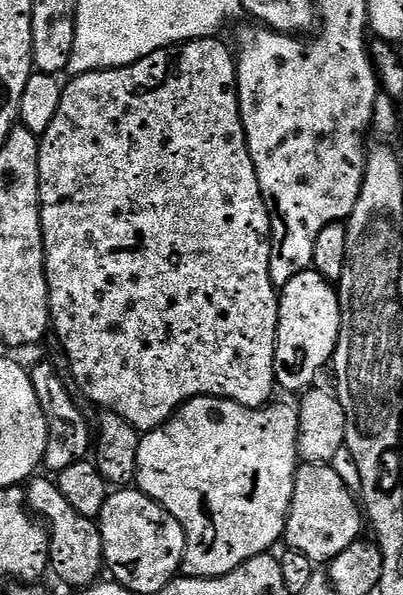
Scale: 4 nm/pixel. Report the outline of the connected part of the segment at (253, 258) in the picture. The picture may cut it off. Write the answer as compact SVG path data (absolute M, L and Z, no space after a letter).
M213 37L213 38L211 38L211 39L191 39L191 41L189 41L189 43L181 43L181 44L179 44L179 45L177 45L177 46L175 46L175 47L163 47L163 48L162 48L162 49L158 49L158 50L157 50L157 51L155 51L155 52L154 52L154 53L150 53L150 54L149 54L149 55L147 55L147 56L146 56L146 57L142 57L142 58L141 58L141 59L139 59L139 60L138 60L138 62L136 62L136 63L131 63L131 64L130 64L130 65L126 65L126 66L125 66L125 67L110 67L110 68L107 68L107 69L105 69L105 70L102 70L102 71L91 71L91 72L90 72L90 73L86 73L86 74L85 74L85 75L77 75L77 76L75 76L75 77L72 77L72 78L69 78L69 79L68 79L68 80L67 80L67 81L68 81L68 82L69 82L69 83L67 83L67 82L65 82L65 83L64 83L64 84L63 84L63 88L64 88L64 92L63 92L63 93L62 93L62 101L61 101L61 102L60 102L60 104L59 104L59 105L58 105L58 113L57 113L57 114L56 114L56 116L55 116L55 117L54 117L54 121L50 121L50 129L46 129L46 133L45 133L45 134L44 134L44 135L41 135L41 136L39 136L39 141L40 141L40 156L39 156L39 157L38 157L38 177L39 177L39 178L40 178L40 220L41 220L41 221L42 221L42 237L43 237L43 238L44 238L44 272L45 272L45 273L46 273L46 281L47 281L47 282L48 282L48 308L49 308L49 309L50 309L50 313L51 313L51 314L52 314L52 318L51 318L51 320L50 320L50 323L51 323L51 326L52 326L52 327L53 327L53 328L54 328L54 335L55 335L55 331L56 331L56 335L57 335L57 337L58 337L58 338L60 338L60 343L61 343L61 345L62 345L62 346L64 346L64 355L65 355L65 357L66 357L66 358L68 358L68 367L69 367L69 369L70 369L70 370L72 370L72 375L73 375L73 377L74 377L74 378L76 378L76 383L77 383L77 385L78 385L78 386L80 386L80 391L81 391L81 393L82 393L82 394L84 394L84 395L85 395L85 397L86 397L86 398L88 398L88 399L89 399L89 401L90 401L90 402L92 402L92 403L97 403L97 405L98 405L98 406L97 406L97 408L100 408L100 409L103 409L103 410L105 410L105 411L112 411L112 412L114 412L114 413L115 413L115 414L116 414L116 415L117 415L117 416L118 416L118 417L122 417L122 418L123 418L123 419L125 419L125 421L126 421L126 422L127 422L127 423L128 423L128 424L130 424L130 425L131 425L131 426L132 426L132 427L135 427L135 428L136 428L136 430L137 430L137 431L139 431L139 432L141 432L141 433L147 433L147 432L149 432L149 431L152 431L152 430L153 430L153 429L155 429L155 428L156 428L156 427L163 427L163 426L164 426L164 424L165 424L165 423L167 423L167 422L168 422L168 420L169 420L169 419L171 419L171 418L172 418L172 416L173 416L173 415L175 415L175 414L176 414L176 412L177 412L177 411L179 411L179 409L180 409L180 406L181 406L181 405L183 405L183 404L184 404L184 403L186 403L186 402L188 402L188 400L189 400L189 399L198 399L198 398L200 398L200 396L202 396L202 395L213 395L213 397L214 397L214 398L216 398L216 399L229 399L229 400L230 400L230 401L234 401L234 402L235 402L235 403L237 403L237 404L238 404L238 405L242 405L242 406L243 406L243 407L254 407L254 408L257 408L257 409L259 409L259 408L261 408L261 407L263 407L263 406L265 406L265 404L267 404L267 403L268 403L268 402L269 402L269 400L271 400L271 399L268 399L268 398L270 398L270 397L271 397L271 395L272 395L272 390L274 390L274 389L275 389L275 390L277 390L277 387L278 387L278 384L277 384L277 381L276 381L276 370L275 370L275 369L274 369L274 349L275 349L275 348L276 348L276 330L277 330L277 329L278 329L278 317L279 317L279 316L280 316L280 301L279 301L279 298L278 298L278 289L277 289L277 288L276 288L276 287L275 287L275 285L273 285L273 284L272 284L272 282L271 282L271 281L270 281L270 253L271 253L271 252L272 252L272 240L271 240L271 237L272 237L272 226L271 226L271 225L270 225L270 217L269 217L269 216L268 216L268 210L267 210L267 209L266 209L266 205L265 205L265 204L264 204L264 198L263 198L263 197L262 197L262 193L261 193L261 192L260 192L260 186L259 186L259 185L258 185L258 177L257 177L257 176L256 176L256 170L255 170L255 169L254 169L254 161L253 161L253 160L252 160L252 158L251 158L251 157L250 157L250 153L249 153L249 152L248 152L248 142L247 142L247 141L246 141L246 137L245 137L245 136L244 136L244 126L243 126L243 125L242 125L242 121L241 121L241 120L240 120L240 94L239 94L239 93L237 93L237 91L236 91L236 64L237 64L237 62L238 62L238 59L237 59L237 56L236 56L236 55L235 55L235 54L234 54L234 51L233 51L233 48L232 48L232 51L231 51L231 49L230 49L230 48L228 48L228 47L227 47L227 45L226 45L226 44L224 44L224 43L223 43L223 41L222 41L222 40L220 40L220 37Z

